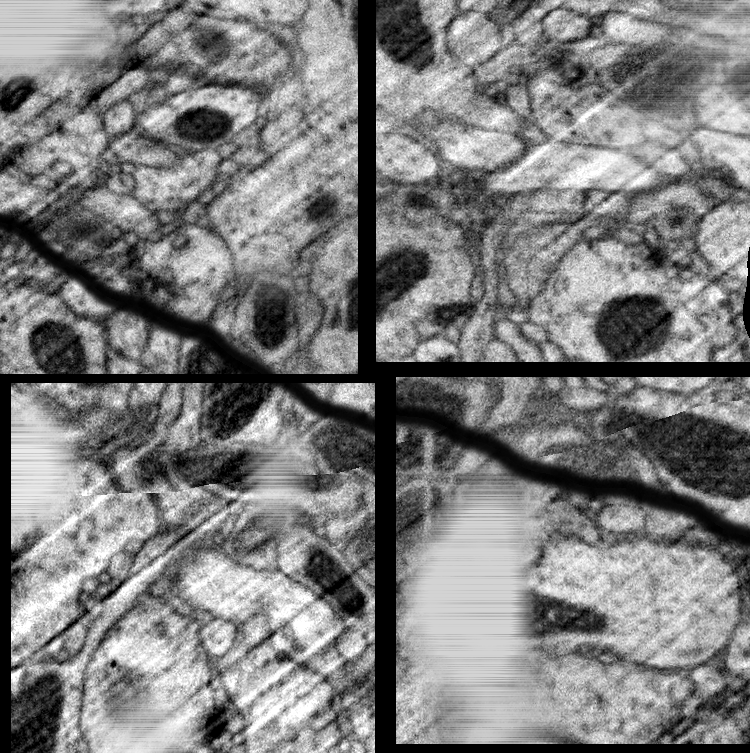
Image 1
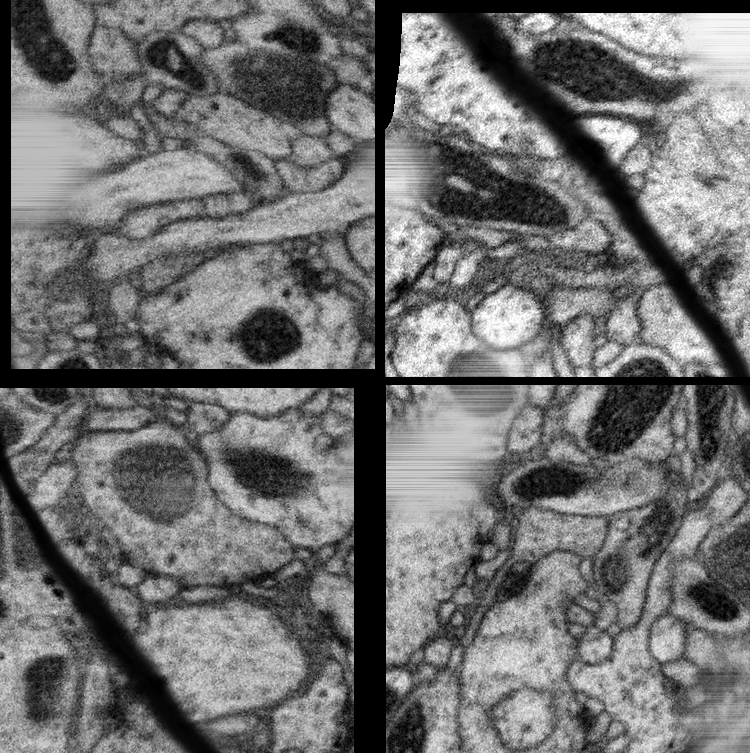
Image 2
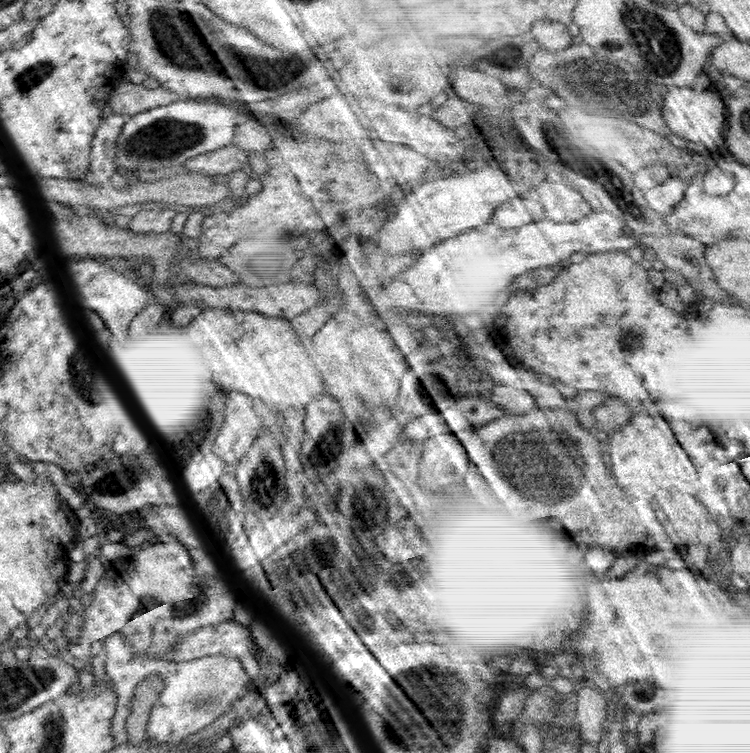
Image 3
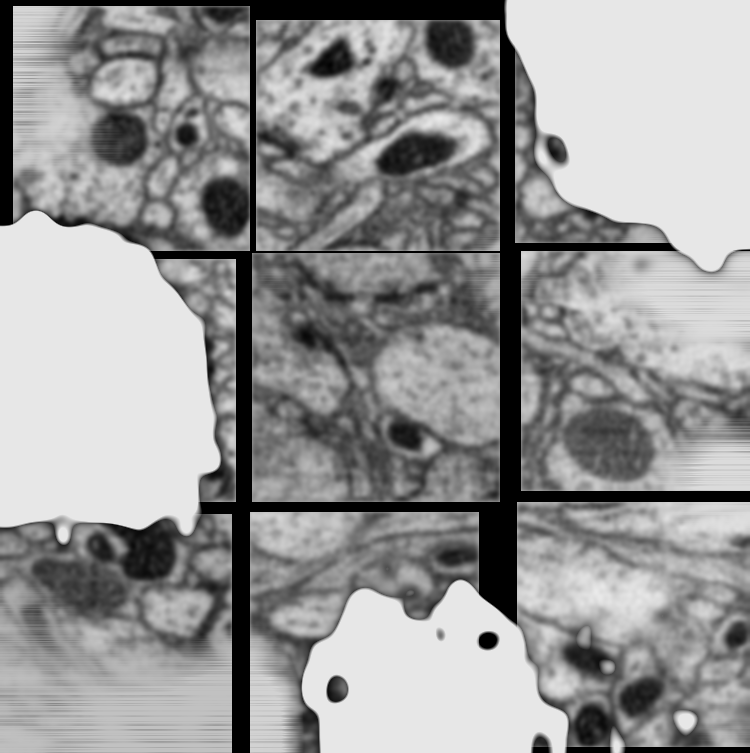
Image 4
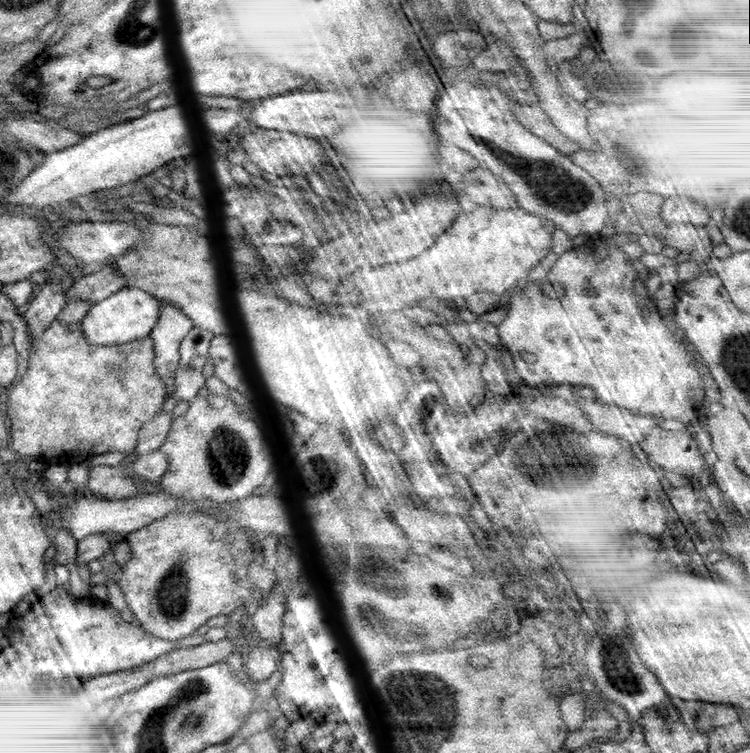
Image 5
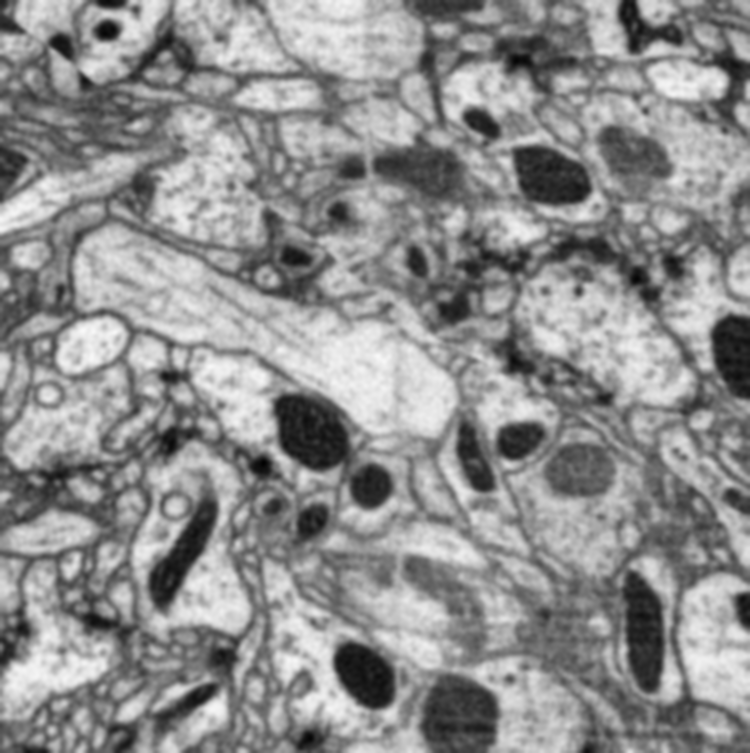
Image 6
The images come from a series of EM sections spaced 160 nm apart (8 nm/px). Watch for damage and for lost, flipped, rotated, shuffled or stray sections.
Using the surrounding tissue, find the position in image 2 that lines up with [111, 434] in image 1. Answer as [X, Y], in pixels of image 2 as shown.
[496, 452]

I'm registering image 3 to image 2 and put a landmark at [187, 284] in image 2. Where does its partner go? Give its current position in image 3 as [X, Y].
[548, 286]

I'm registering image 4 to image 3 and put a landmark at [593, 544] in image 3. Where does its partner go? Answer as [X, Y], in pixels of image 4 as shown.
[354, 295]

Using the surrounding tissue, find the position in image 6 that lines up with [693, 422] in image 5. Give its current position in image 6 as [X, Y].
[688, 410]

